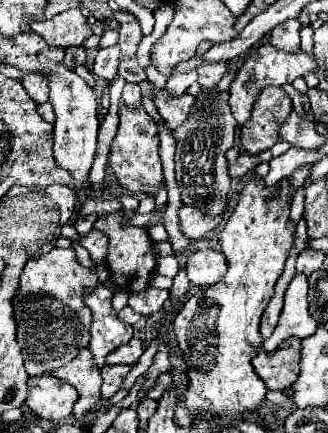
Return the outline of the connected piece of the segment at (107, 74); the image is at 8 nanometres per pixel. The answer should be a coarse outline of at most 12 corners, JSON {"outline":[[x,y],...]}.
{"outline":[[120,47],[98,49],[92,73],[116,79]]}

